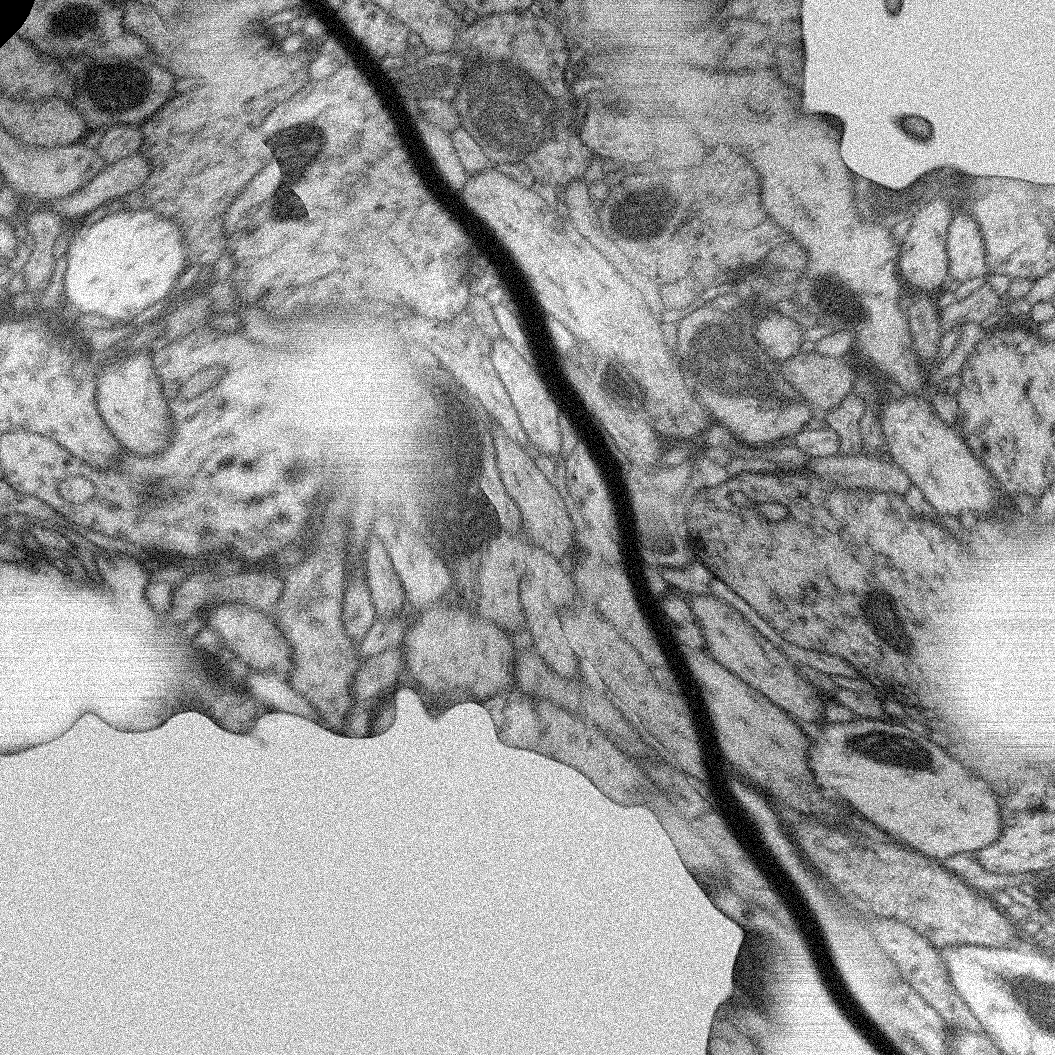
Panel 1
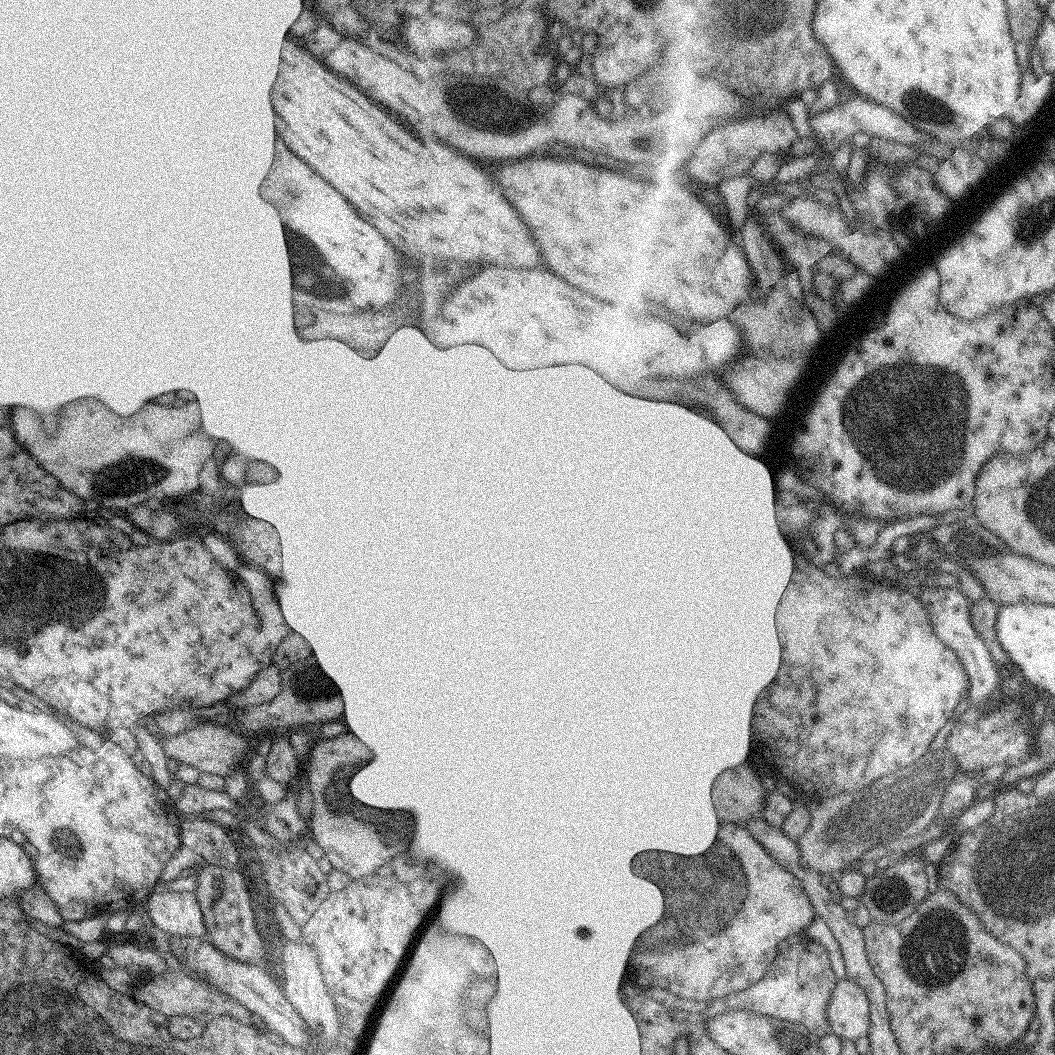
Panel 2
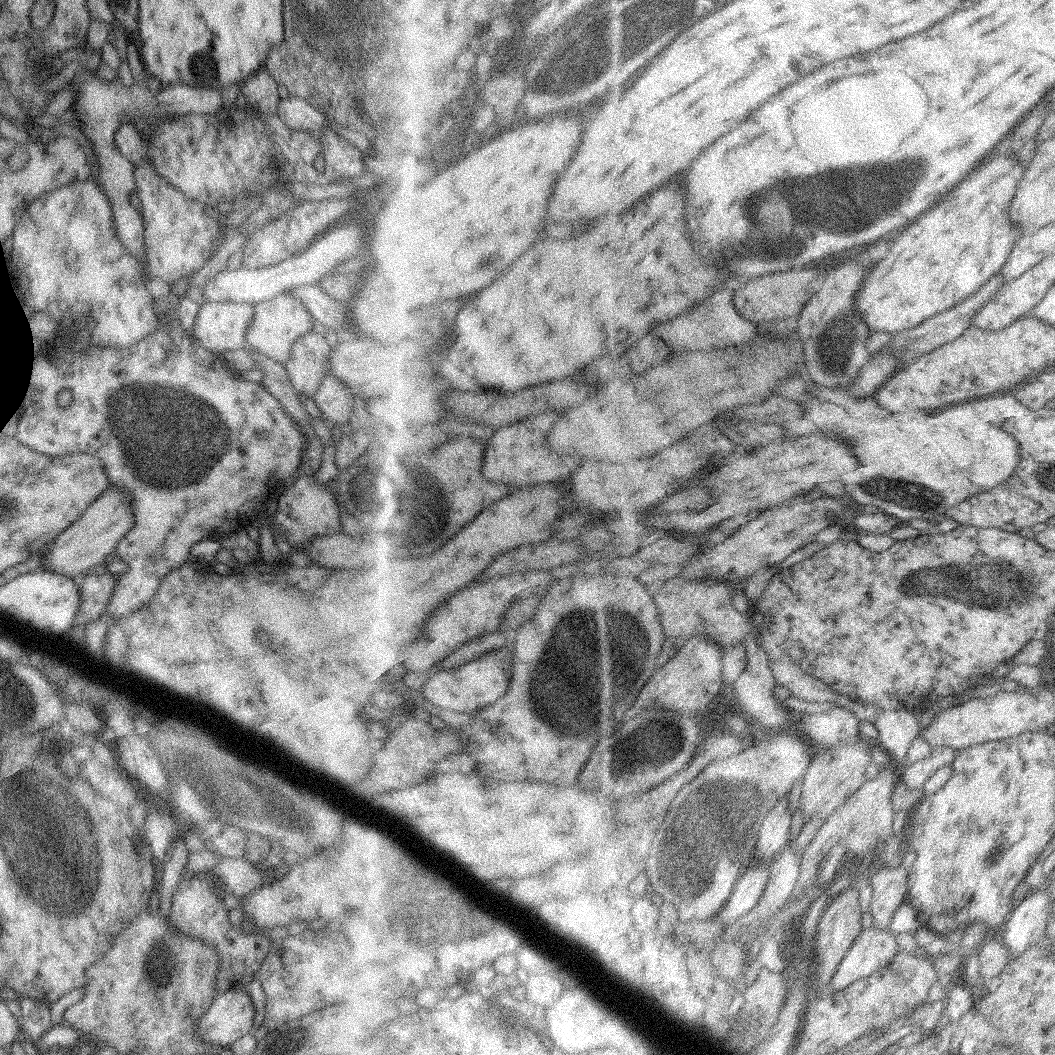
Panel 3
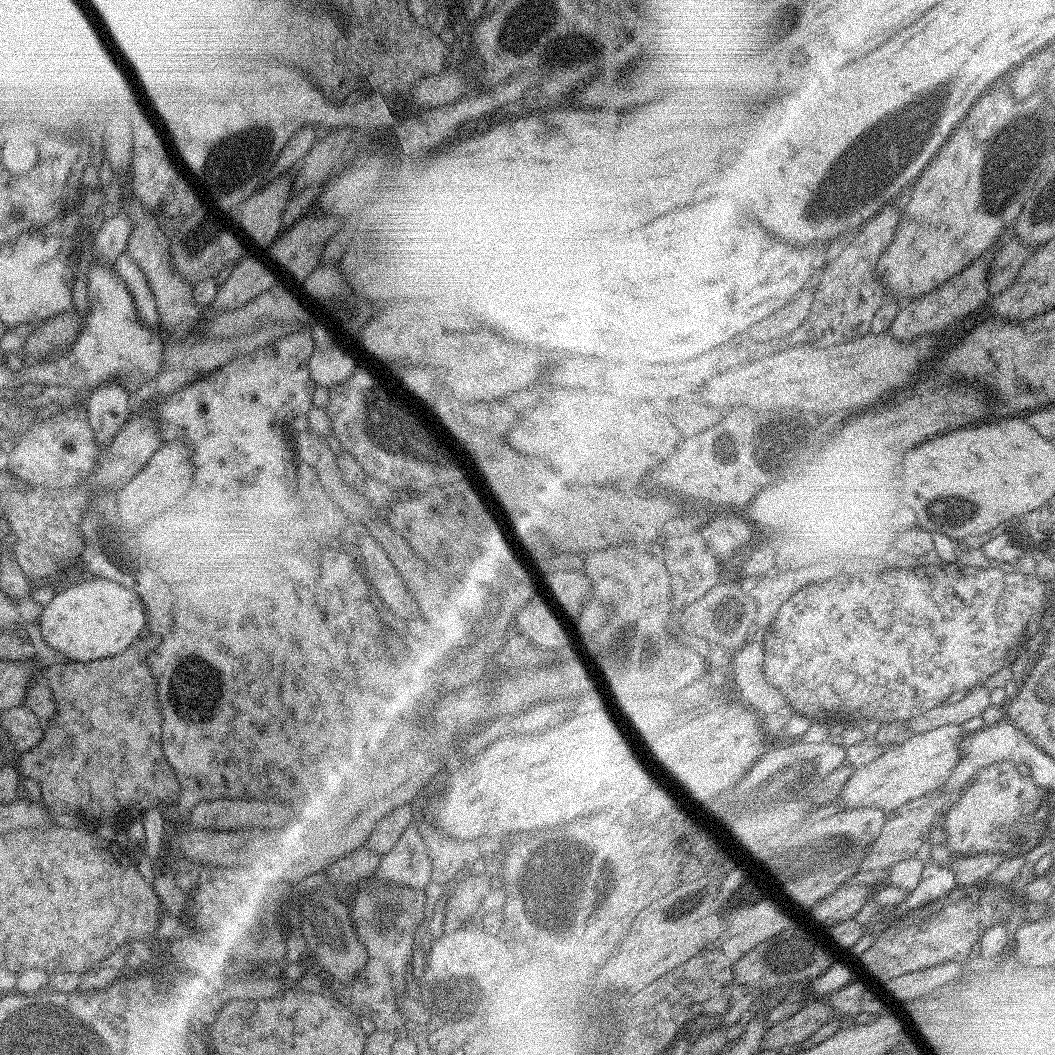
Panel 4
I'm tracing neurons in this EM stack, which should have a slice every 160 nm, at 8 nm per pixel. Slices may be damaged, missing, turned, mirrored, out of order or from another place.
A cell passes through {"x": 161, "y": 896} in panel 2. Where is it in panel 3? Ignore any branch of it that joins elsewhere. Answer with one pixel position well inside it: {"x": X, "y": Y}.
{"x": 870, "y": 950}

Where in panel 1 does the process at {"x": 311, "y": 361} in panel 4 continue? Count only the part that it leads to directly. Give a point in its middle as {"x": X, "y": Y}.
{"x": 417, "y": 569}

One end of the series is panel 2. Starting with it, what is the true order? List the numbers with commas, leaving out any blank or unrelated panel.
2, 3, 1, 4

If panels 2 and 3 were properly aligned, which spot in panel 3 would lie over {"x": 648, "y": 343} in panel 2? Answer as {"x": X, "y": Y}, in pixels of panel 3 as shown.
{"x": 424, "y": 352}

